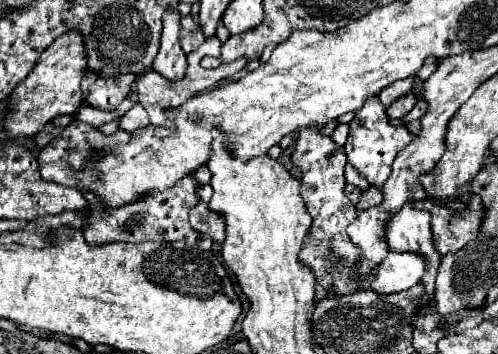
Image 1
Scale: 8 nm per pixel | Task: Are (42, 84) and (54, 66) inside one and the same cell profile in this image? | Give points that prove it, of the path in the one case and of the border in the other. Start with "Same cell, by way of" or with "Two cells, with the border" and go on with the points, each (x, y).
Same cell, by way of (48, 76)

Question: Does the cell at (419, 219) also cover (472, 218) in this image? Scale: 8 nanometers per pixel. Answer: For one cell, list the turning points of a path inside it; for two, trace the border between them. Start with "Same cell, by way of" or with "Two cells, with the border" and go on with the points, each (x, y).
Two cells, with the border (416, 202), (416, 208), (419, 208), (420, 210), (430, 211), (430, 226), (432, 229), (434, 246), (435, 249), (441, 254), (441, 256)

